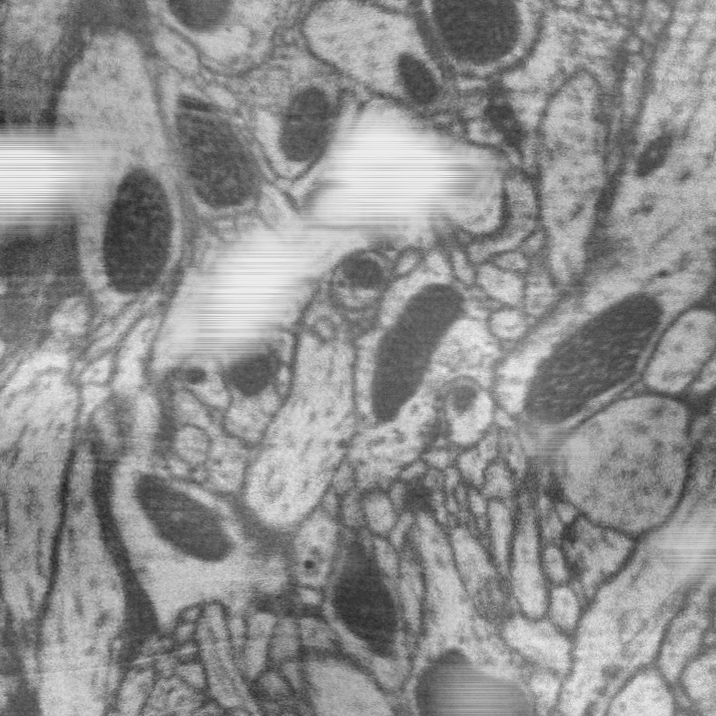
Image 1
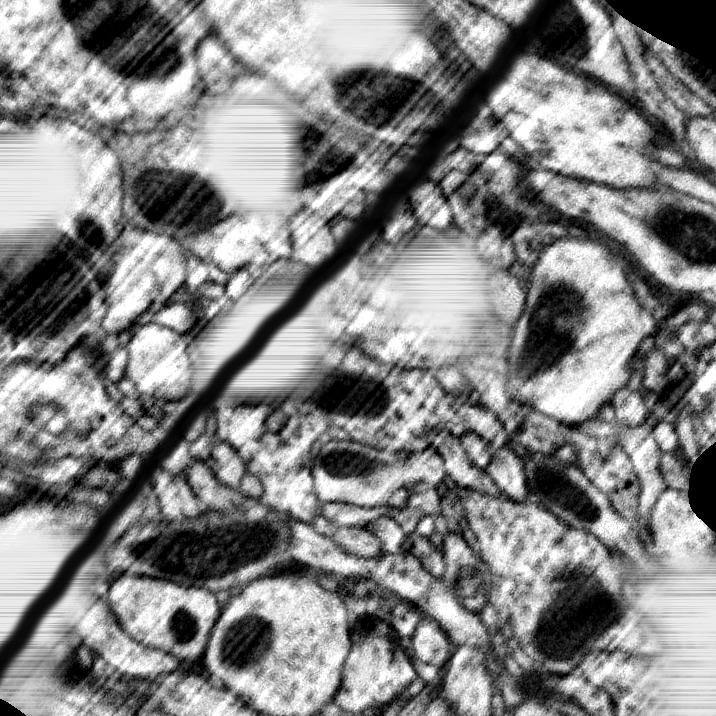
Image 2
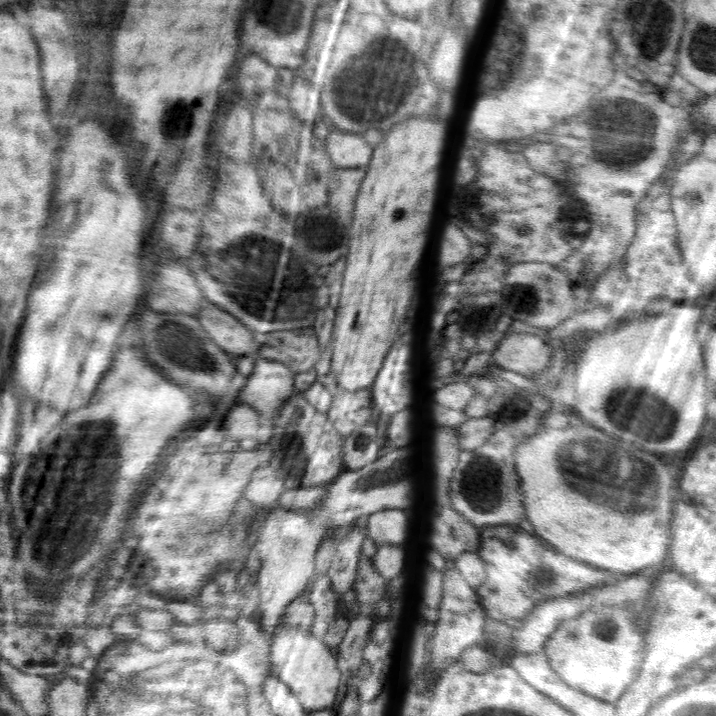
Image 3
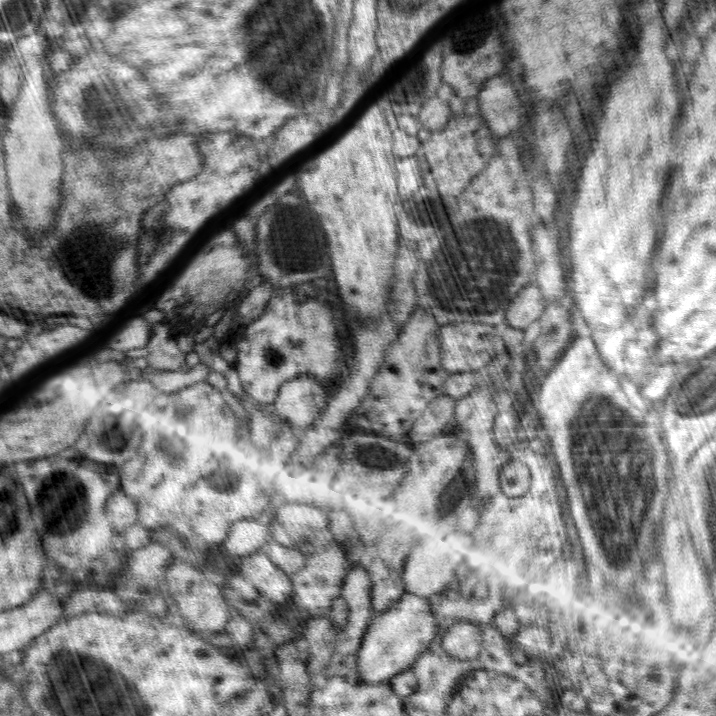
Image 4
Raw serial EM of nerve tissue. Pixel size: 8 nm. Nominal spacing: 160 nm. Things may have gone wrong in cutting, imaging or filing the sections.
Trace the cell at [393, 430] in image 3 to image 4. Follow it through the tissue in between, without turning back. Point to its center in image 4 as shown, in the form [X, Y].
[297, 402]

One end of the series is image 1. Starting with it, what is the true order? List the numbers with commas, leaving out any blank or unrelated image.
1, 2, 3, 4

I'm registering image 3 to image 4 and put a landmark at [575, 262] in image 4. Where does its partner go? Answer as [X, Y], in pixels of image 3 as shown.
[156, 239]

